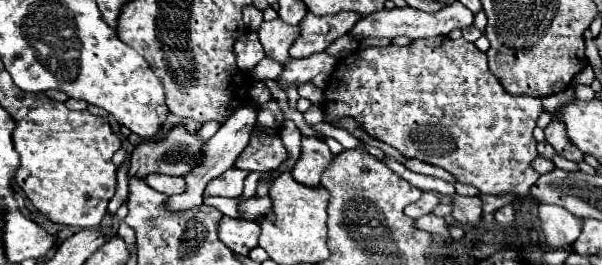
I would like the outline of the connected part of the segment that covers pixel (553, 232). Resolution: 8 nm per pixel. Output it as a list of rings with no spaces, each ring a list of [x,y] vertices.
[[[541,205],[539,221],[541,231],[545,235],[545,245],[549,249],[565,249],[581,233],[581,219],[569,215],[569,211],[559,205]]]

